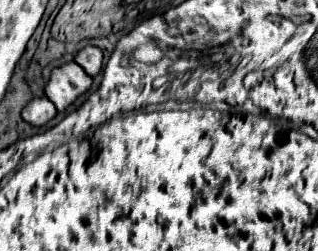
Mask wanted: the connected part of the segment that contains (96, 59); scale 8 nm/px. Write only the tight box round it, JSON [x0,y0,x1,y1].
[74,45,102,77]

